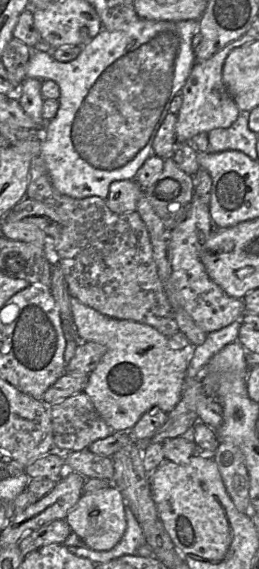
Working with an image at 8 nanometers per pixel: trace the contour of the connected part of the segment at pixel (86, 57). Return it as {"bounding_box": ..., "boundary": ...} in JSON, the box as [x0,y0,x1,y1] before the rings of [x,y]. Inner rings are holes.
{"bounding_box":[26,18,199,200],"boundary":[[[139,18],[125,30],[107,31],[102,29],[94,39],[82,46],[78,57],[69,62],[57,61],[50,52],[31,50],[31,57],[26,68],[26,78],[36,78],[41,81],[53,80],[60,87],[59,110],[53,120],[46,122],[46,136],[42,143],[42,152],[52,183],[60,193],[76,199],[98,196],[106,200],[112,182],[120,180],[136,181],[139,169],[153,154],[154,139],[167,114],[170,112],[170,105],[174,96],[179,91],[182,91],[191,73],[195,63],[192,40],[198,29],[199,20],[152,21]]]}

